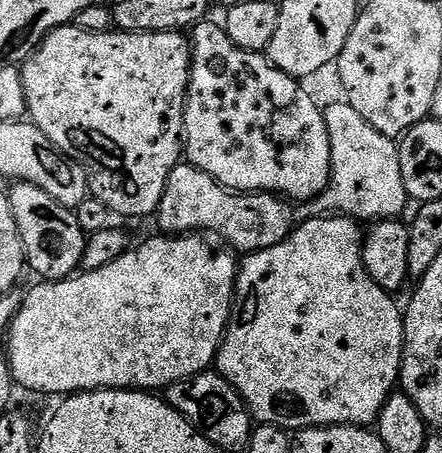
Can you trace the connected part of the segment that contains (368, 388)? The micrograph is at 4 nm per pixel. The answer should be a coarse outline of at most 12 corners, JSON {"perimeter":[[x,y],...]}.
{"perimeter":[[350,216],[240,261],[215,361],[257,424],[373,426],[405,318]]}

